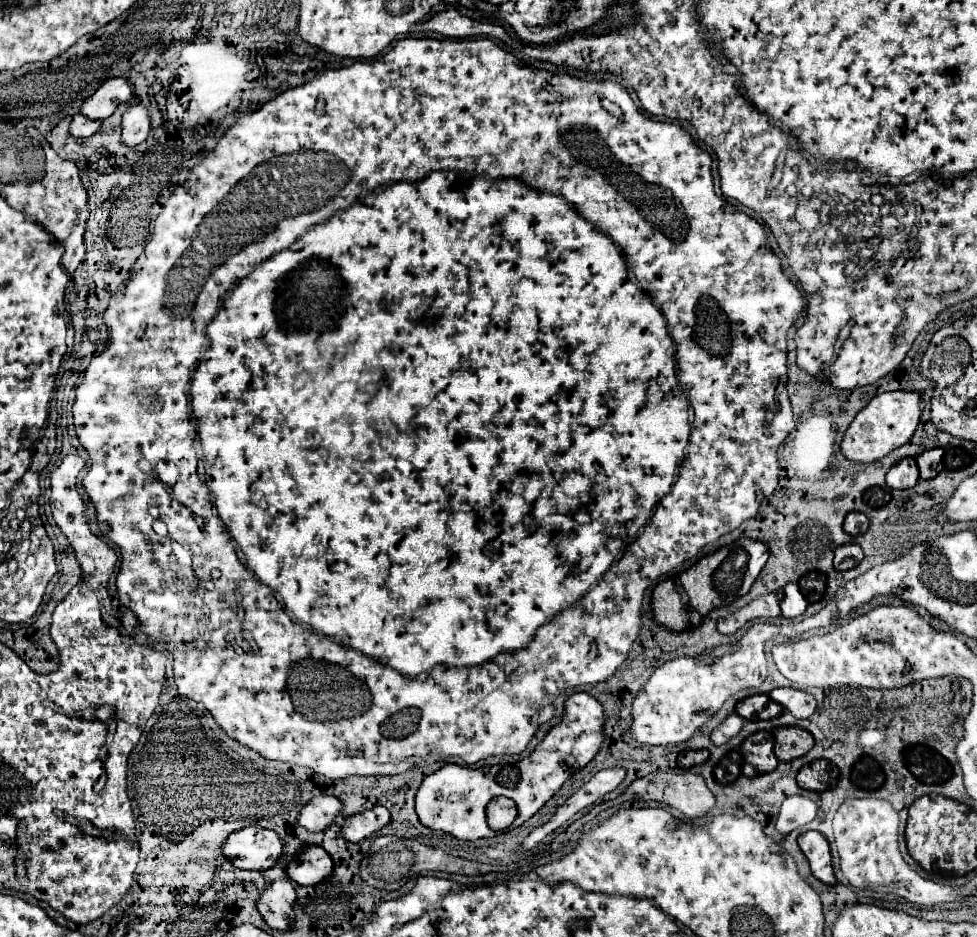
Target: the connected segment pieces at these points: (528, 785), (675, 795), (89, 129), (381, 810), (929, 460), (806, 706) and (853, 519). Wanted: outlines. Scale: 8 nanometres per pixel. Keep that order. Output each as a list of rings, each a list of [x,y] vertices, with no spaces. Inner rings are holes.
[[[572,694],[566,700],[562,722],[544,736],[528,758],[522,758],[516,764],[496,764],[490,768],[462,768],[458,764],[446,764],[438,772],[426,776],[416,792],[416,814],[426,828],[452,834],[460,840],[492,838],[498,834],[486,824],[486,806],[492,798],[508,796],[514,800],[518,816],[512,822],[512,828],[520,826],[552,798],[574,770],[584,768],[598,754],[602,740],[602,704],[590,694]]]
[[[654,772],[644,778],[638,778],[630,784],[630,792],[640,800],[654,800],[668,804],[688,818],[696,818],[714,806],[714,794],[708,790],[700,774],[672,774],[672,772]]]
[[[76,114],[70,122],[70,134],[76,138],[88,138],[92,134],[96,134],[100,128],[98,120],[88,120],[82,114]]]
[[[376,806],[372,810],[364,810],[360,814],[352,814],[342,822],[342,836],[348,842],[360,842],[372,832],[382,830],[390,822],[390,814],[384,806]]]
[[[932,448],[932,450],[926,450],[926,452],[922,452],[922,454],[916,456],[916,462],[918,462],[918,468],[920,468],[920,478],[922,480],[934,478],[936,474],[940,474],[940,470],[944,470],[942,456],[944,456],[944,450],[942,448]]]
[[[774,688],[768,696],[780,706],[784,706],[788,712],[792,712],[796,718],[808,718],[816,710],[816,700],[804,690]]]
[[[850,512],[844,520],[844,530],[850,534],[850,536],[858,536],[858,534],[864,534],[868,530],[868,518],[862,514],[862,512]]]

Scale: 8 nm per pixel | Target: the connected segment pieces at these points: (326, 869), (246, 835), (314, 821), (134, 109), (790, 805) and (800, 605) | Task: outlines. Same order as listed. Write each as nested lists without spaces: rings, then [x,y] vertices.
[[[304,846],[296,852],[296,858],[288,862],[286,876],[300,886],[314,886],[332,874],[332,858],[322,846]]]
[[[246,826],[228,836],[222,854],[242,870],[266,870],[276,864],[282,854],[282,842],[274,830],[262,826]]]
[[[314,796],[298,816],[298,824],[310,832],[324,830],[330,822],[336,820],[340,812],[340,800],[334,796]]]
[[[142,104],[130,106],[122,116],[122,142],[126,146],[138,146],[148,138],[150,132],[150,112]]]
[[[790,796],[780,808],[776,830],[780,834],[788,834],[808,822],[812,822],[816,816],[816,802],[812,802],[806,796]]]
[[[796,582],[786,584],[776,594],[778,594],[778,600],[780,600],[780,608],[782,608],[782,616],[784,618],[798,618],[798,616],[804,614],[808,602],[806,602],[806,598],[800,592],[800,588],[798,588]]]

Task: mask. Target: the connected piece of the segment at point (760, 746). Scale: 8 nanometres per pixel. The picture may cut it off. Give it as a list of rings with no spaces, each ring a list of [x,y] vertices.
[[[766,730],[748,736],[740,748],[744,754],[744,766],[742,766],[744,776],[766,774],[778,766],[778,760],[774,756],[774,738]]]

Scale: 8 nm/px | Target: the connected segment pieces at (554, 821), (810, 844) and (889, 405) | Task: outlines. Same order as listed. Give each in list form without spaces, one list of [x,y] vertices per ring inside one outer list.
[[[608,768],[608,770],[600,770],[598,774],[594,774],[584,786],[580,786],[558,810],[556,814],[542,826],[534,828],[524,842],[520,844],[522,850],[532,850],[538,842],[542,842],[544,836],[548,836],[550,832],[554,832],[558,826],[562,826],[570,816],[574,816],[576,812],[580,812],[582,808],[594,804],[596,800],[604,798],[608,792],[612,792],[626,776],[624,768]]]
[[[804,832],[798,836],[798,846],[804,852],[804,856],[810,862],[812,874],[826,882],[826,884],[836,884],[836,876],[832,872],[832,856],[830,856],[830,846],[826,838],[820,832]]]
[[[886,392],[880,396],[874,396],[866,408],[862,408],[852,424],[848,426],[844,440],[842,440],[842,452],[848,456],[848,460],[854,462],[874,462],[878,458],[884,458],[884,454],[892,452],[894,448],[906,444],[914,430],[920,424],[920,392]]]

